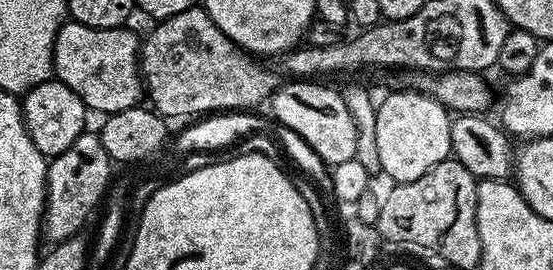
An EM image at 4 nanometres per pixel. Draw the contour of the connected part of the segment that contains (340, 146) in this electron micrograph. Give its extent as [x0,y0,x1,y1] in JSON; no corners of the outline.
[271,81,356,165]

